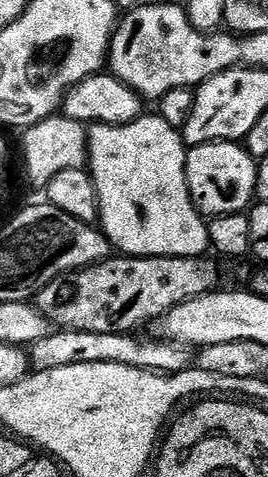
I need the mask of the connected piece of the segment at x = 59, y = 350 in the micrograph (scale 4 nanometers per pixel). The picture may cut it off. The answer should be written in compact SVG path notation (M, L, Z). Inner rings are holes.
M54 330L43 342L35 342L28 349L27 355L32 367L36 371L55 370L59 366L79 366L80 364L94 364L95 362L111 362L112 364L122 364L132 368L141 368L145 372L156 372L170 374L186 371L191 364L191 352L183 344L172 344L169 340L158 340L148 338L140 340L137 334L95 334L94 332L84 332L83 330Z

